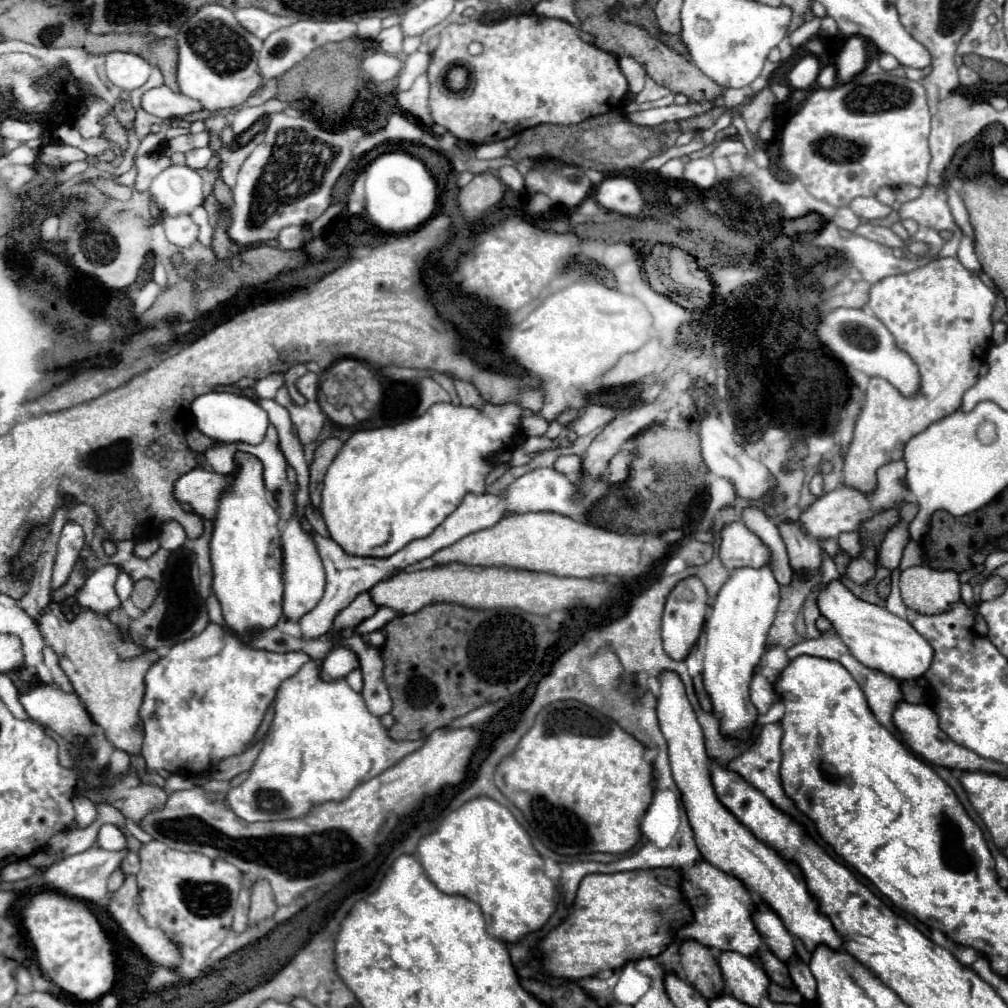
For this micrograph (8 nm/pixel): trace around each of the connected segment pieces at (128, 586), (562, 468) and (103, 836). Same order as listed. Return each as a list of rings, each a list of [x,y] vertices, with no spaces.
[[[122,572],[118,576],[118,580],[116,580],[116,594],[118,594],[118,598],[122,602],[128,600],[130,594],[132,594],[132,588],[134,588],[134,580],[130,580],[130,576],[126,576],[126,572]]]
[[[562,456],[556,462],[556,470],[562,474],[576,474],[576,478],[580,476],[580,456]]]
[[[104,824],[98,832],[96,846],[104,848],[104,850],[112,850],[112,852],[124,850],[126,848],[126,838],[122,836],[122,832],[114,824]]]

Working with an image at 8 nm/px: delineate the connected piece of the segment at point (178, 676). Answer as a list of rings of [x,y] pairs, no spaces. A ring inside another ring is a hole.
[[[208,624],[202,634],[168,648],[146,674],[146,694],[140,708],[140,718],[144,720],[146,732],[142,756],[146,758],[148,768],[166,768],[172,774],[178,772],[184,776],[196,776],[212,770],[222,758],[244,752],[252,742],[268,706],[272,704],[280,682],[294,676],[308,660],[310,656],[304,652],[276,654],[248,648],[218,624]]]

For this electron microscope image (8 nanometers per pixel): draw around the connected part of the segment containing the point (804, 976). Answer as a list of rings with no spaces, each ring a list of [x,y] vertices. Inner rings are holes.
[[[794,956],[794,960],[790,960],[790,964],[788,964],[788,972],[790,972],[790,978],[792,978],[794,988],[808,1002],[814,1002],[816,1000],[816,980],[814,980],[808,964],[804,964],[798,956]]]

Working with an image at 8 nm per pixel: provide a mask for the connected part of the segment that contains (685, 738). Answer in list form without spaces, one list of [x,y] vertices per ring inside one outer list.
[[[666,670],[660,672],[658,682],[660,682],[660,694],[656,704],[656,714],[658,714],[660,730],[668,742],[672,776],[680,790],[682,804],[688,814],[702,856],[716,868],[742,880],[746,888],[750,888],[764,904],[768,904],[782,918],[788,932],[800,938],[808,950],[814,950],[818,944],[826,944],[834,950],[842,948],[842,938],[834,930],[832,922],[818,912],[818,904],[810,896],[806,882],[800,874],[800,868],[794,862],[786,862],[770,846],[756,840],[754,834],[748,828],[744,828],[716,798],[710,780],[710,770],[708,770],[710,758],[706,754],[702,728],[688,702],[680,676],[676,672]]]

